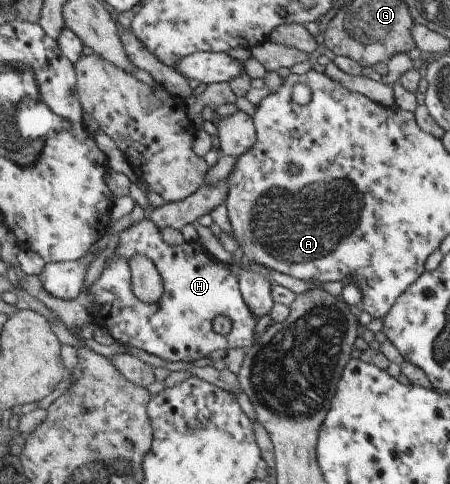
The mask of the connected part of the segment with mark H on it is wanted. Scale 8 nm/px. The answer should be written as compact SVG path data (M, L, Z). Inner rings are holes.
M149 217L143 218L140 222L135 222L133 226L119 234L119 243L114 253L105 262L100 277L91 285L91 292L97 298L97 304L101 304L101 310L92 314L93 324L108 330L108 333L118 342L125 345L131 345L136 349L141 349L148 354L155 355L167 362L183 361L193 362L207 358L213 350L231 350L241 349L247 351L249 347L255 346L257 337L253 336L255 326L259 318L253 314L249 304L240 290L240 278L233 275L229 266L221 260L217 260L209 255L204 248L195 242L186 242L179 248L169 246L161 230L149 220ZM135 256L147 256L151 258L165 282L165 294L159 302L146 304L141 302L133 293L132 288L132 269L130 268L131 258ZM222 315L231 320L231 332L227 336L222 336L213 330L213 320Z

